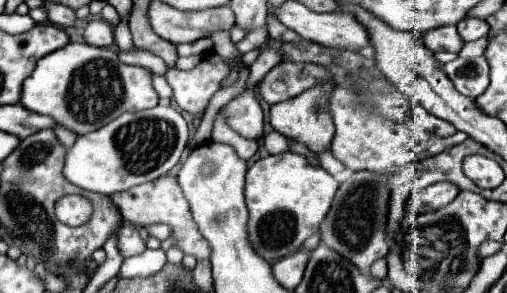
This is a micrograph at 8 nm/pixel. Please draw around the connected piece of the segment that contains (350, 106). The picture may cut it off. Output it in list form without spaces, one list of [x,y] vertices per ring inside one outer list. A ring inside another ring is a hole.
[[[368,80],[362,82],[360,86],[364,86],[366,90],[358,90],[356,86],[336,86],[334,94],[332,94],[332,102],[330,102],[330,112],[334,116],[334,124],[336,124],[336,134],[332,140],[332,154],[350,170],[372,170],[376,174],[394,174],[400,172],[406,164],[414,162],[414,160],[422,160],[422,158],[432,158],[452,146],[456,146],[458,142],[466,140],[468,136],[464,132],[456,132],[450,138],[442,138],[442,136],[432,136],[430,132],[422,130],[420,126],[416,126],[414,118],[412,118],[412,102],[408,98],[404,98],[394,86],[390,86],[388,80]],[[368,102],[374,106],[376,114],[366,112],[360,104]]]

